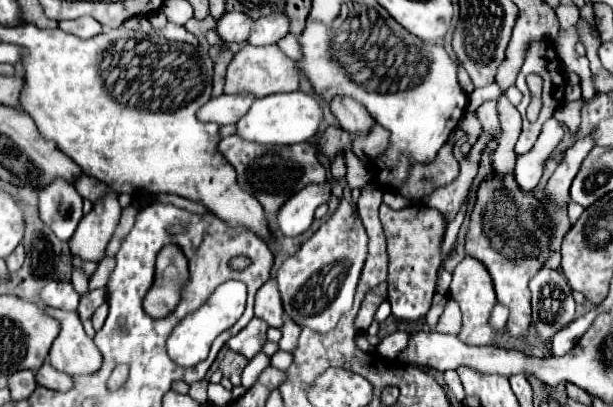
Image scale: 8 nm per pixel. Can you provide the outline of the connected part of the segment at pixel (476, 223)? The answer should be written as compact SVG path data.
M490 171L478 187L476 205L470 213L466 233L466 255L478 259L488 269L498 303L510 309L506 331L510 331L514 337L526 335L530 327L528 281L546 265L550 257L550 241L554 237L554 221L550 217L540 221L536 217L538 207L542 207L542 201L534 195L534 191L522 191L512 173L502 177Z

